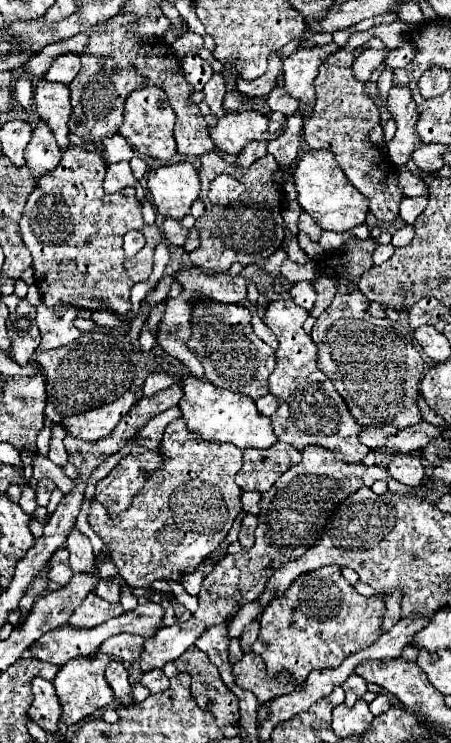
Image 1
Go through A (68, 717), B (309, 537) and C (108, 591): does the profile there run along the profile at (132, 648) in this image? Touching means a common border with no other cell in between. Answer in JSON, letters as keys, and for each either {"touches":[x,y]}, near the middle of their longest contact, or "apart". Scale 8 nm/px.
{"A":{"touches":[105,654]},"B":{"touches":[142,648]},"C":"apart"}

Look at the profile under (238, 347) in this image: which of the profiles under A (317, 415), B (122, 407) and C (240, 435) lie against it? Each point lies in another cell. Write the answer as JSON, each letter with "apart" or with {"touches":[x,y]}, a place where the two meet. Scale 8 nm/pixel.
{"A":{"touches":[272,371]},"B":"apart","C":{"touches":[228,389]}}

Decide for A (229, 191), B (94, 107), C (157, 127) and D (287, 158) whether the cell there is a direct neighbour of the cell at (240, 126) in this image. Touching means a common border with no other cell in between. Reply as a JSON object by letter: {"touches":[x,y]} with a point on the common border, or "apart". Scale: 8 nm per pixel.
{"A":"apart","B":{"touches":[209,137]},"C":"apart","D":{"touches":[276,137]}}

